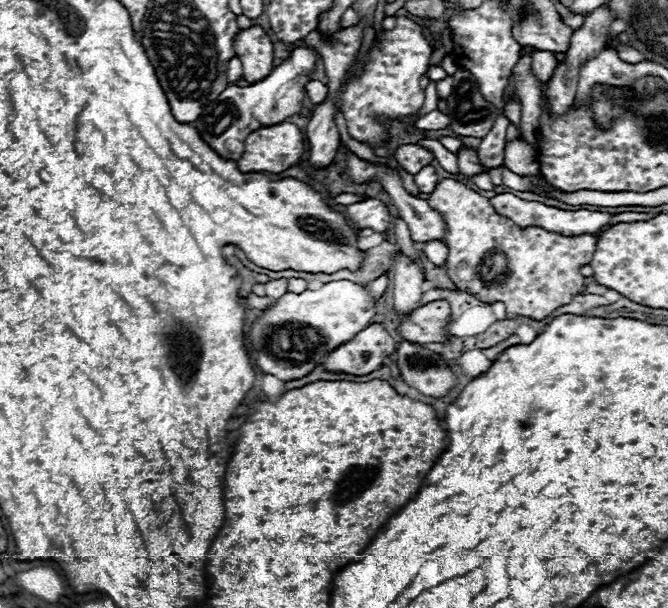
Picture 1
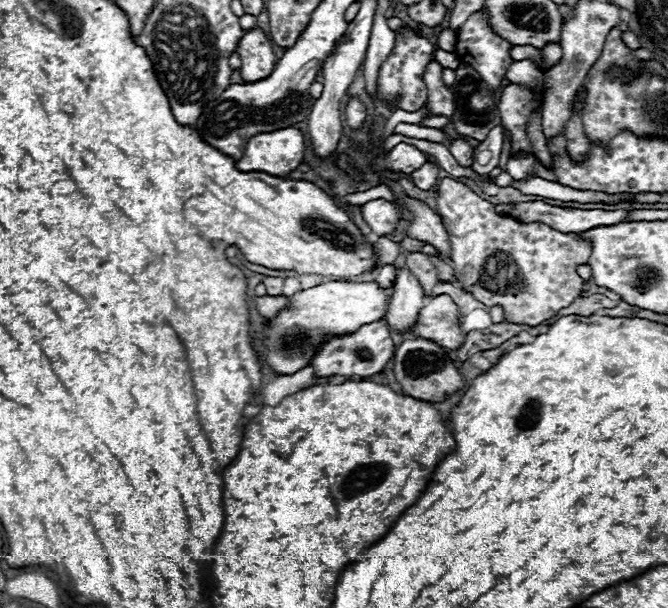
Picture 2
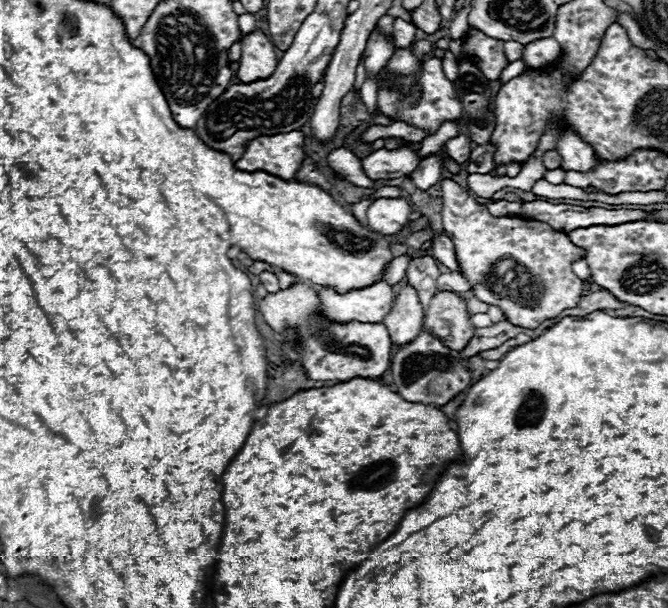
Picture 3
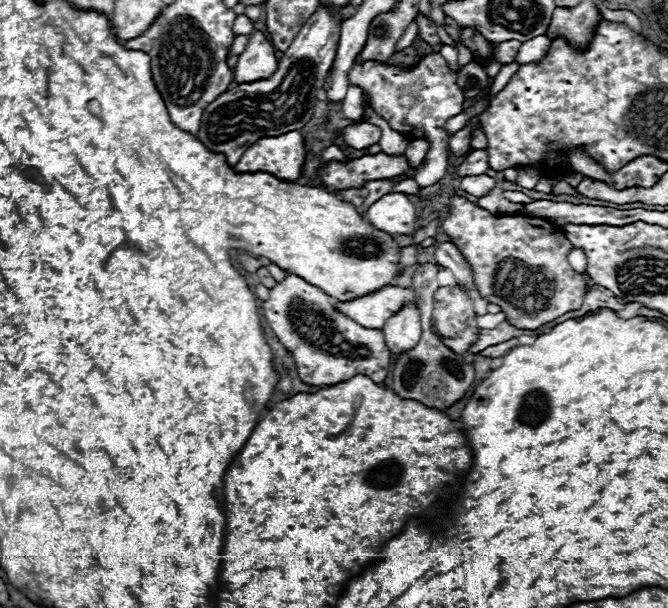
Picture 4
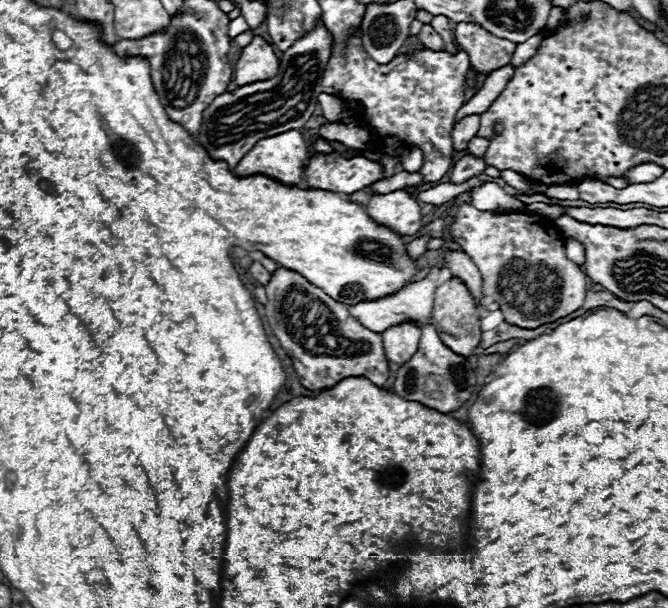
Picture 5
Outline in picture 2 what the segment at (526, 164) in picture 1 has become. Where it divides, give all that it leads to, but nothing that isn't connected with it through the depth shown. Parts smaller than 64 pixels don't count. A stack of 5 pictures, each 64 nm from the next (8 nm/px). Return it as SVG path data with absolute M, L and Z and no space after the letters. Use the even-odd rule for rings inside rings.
M533 153L510 156L506 164L506 172L512 178L526 178L530 174L556 182L555 174L542 166Z

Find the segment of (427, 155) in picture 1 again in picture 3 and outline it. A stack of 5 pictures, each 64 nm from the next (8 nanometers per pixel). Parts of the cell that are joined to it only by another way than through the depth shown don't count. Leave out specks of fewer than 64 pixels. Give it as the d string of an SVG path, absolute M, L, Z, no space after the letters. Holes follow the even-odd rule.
M402 146L396 150L380 148L374 154L362 158L362 168L372 180L400 178L400 176L412 174L418 168L420 160L422 158L408 146Z

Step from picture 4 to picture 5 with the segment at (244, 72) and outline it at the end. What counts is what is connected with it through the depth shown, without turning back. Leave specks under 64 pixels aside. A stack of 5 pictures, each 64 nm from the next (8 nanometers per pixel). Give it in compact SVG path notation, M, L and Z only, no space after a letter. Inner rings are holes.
M254 36L234 66L234 82L238 86L244 86L258 80L270 80L276 76L276 72L278 58L272 46L262 36Z

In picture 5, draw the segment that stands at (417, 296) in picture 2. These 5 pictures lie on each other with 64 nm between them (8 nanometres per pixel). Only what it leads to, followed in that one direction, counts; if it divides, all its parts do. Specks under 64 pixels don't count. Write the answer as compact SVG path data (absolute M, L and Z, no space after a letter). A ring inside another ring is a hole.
M402 322L384 330L382 336L388 362L402 366L402 360L408 360L418 350L420 326L416 322Z

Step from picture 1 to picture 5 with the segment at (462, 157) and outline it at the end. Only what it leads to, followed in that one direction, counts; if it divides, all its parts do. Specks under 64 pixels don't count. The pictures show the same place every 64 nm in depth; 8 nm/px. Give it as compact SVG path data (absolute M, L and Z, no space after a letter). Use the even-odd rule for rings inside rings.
M472 114L472 116L466 116L464 120L460 120L454 130L452 130L452 146L456 152L462 152L468 148L468 142L476 136L480 128L480 116L478 114Z

